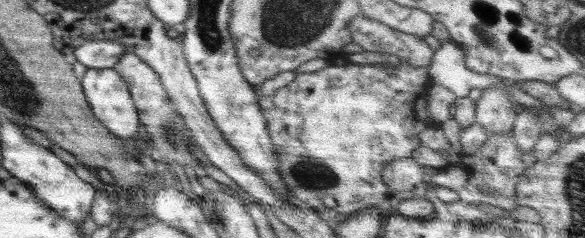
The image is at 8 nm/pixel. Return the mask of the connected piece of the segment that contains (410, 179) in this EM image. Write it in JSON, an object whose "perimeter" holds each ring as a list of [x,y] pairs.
{"perimeter":[[[411,157],[389,162],[383,171],[383,181],[390,194],[413,191],[416,184],[427,179],[425,167],[416,163]]]}

